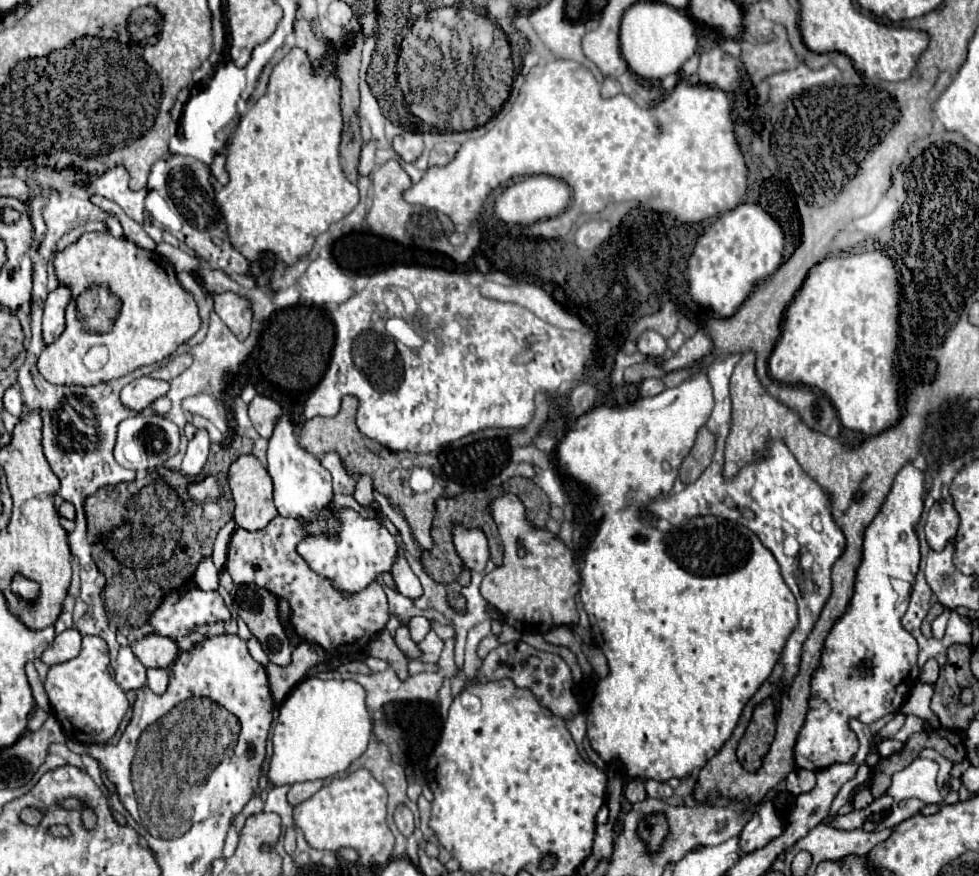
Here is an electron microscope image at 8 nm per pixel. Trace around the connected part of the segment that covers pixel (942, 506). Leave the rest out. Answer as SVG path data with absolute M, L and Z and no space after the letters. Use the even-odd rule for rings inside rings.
M937 500L929 510L927 524L925 524L927 544L937 552L943 550L945 544L957 534L957 528L959 528L959 514L953 508L953 502Z

